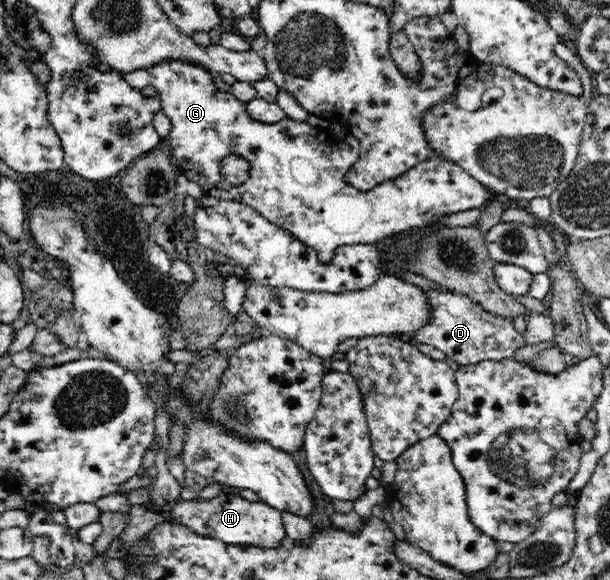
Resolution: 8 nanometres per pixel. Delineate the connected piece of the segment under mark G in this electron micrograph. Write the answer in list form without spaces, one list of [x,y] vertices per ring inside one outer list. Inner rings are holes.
[[[173,58],[172,60],[166,60],[158,62],[157,65],[146,66],[145,69],[137,69],[137,71],[131,71],[124,75],[125,80],[129,84],[136,86],[137,89],[147,87],[155,87],[156,93],[159,93],[162,112],[171,120],[172,128],[168,135],[164,138],[165,143],[168,144],[169,149],[172,151],[172,155],[177,159],[179,169],[185,175],[189,181],[197,183],[203,193],[209,196],[218,197],[224,200],[239,199],[244,202],[245,205],[250,205],[253,209],[256,209],[267,221],[273,222],[275,225],[281,226],[289,233],[293,234],[299,241],[304,242],[305,245],[313,246],[319,255],[328,259],[333,255],[334,250],[341,245],[359,245],[361,243],[375,244],[377,241],[388,240],[390,238],[399,237],[402,233],[425,233],[425,229],[437,229],[437,225],[445,225],[445,221],[449,221],[449,217],[457,217],[457,213],[469,213],[469,209],[482,209],[482,205],[488,203],[495,193],[485,188],[480,182],[477,182],[467,171],[465,171],[460,165],[457,165],[449,160],[443,161],[442,157],[429,157],[425,161],[418,162],[417,165],[411,167],[392,179],[383,181],[380,185],[369,191],[361,191],[357,188],[351,188],[346,184],[347,173],[349,169],[353,167],[354,162],[360,157],[361,145],[360,141],[351,134],[346,128],[339,127],[336,131],[330,131],[328,128],[320,129],[310,126],[307,121],[295,121],[291,117],[285,117],[274,123],[263,123],[252,118],[247,112],[245,107],[246,102],[239,101],[230,91],[228,93],[221,92],[209,73],[209,70],[203,66],[195,65],[192,62],[183,62],[179,58]],[[227,155],[238,155],[244,157],[249,161],[250,175],[249,179],[243,183],[243,185],[232,185],[228,183],[221,174],[221,161],[227,157]]]

